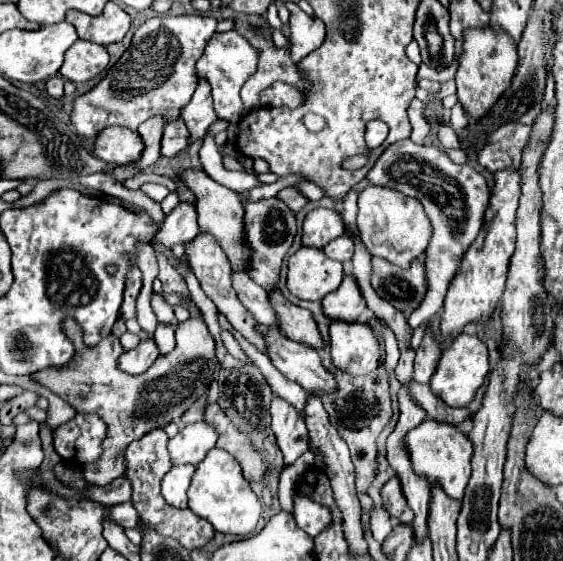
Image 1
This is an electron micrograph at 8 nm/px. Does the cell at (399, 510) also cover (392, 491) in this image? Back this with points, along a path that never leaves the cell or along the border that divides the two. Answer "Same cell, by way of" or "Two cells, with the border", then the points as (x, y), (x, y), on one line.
Same cell, by way of (393, 501)

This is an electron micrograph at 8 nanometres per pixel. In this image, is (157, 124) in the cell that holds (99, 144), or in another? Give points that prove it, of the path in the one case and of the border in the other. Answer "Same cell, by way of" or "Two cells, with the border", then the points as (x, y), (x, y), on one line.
Two cells, with the border (124, 168), (128, 163), (137, 162), (142, 154), (144, 144), (137, 131)

